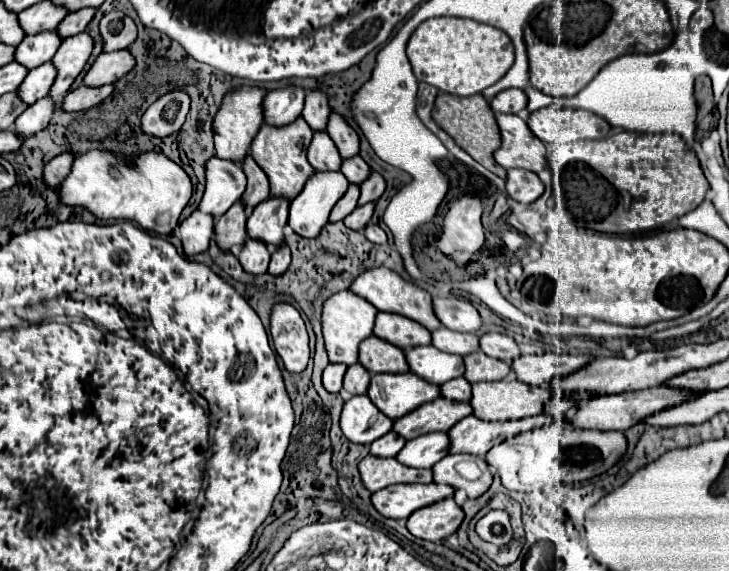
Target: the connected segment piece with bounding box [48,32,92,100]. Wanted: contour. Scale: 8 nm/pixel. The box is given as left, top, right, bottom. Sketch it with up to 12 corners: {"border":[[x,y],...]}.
{"border":[[88,32],[64,38],[50,96],[62,98],[92,52]]}

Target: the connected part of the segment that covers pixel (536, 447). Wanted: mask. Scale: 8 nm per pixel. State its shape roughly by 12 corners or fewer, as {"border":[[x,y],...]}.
{"border":[[562,422],[494,446],[508,490],[584,482],[626,452],[624,432]]}

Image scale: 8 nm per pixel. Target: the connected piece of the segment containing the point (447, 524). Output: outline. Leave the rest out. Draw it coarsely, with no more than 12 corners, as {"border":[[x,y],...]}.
{"border":[[452,496],[408,518],[416,538],[438,542],[458,530],[462,508]]}

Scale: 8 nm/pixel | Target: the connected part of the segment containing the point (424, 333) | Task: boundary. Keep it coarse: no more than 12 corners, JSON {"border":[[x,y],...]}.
{"border":[[376,314],[374,336],[410,350],[430,332],[406,316]]}

